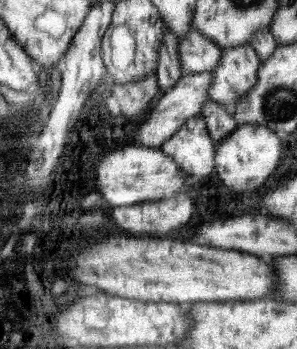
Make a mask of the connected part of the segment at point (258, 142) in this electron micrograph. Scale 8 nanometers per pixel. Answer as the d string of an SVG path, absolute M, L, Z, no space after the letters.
M249 122L238 125L215 146L214 167L217 176L223 180L223 184L227 184L233 190L255 190L263 186L281 160L281 142L277 134L269 132L263 126L251 125Z

